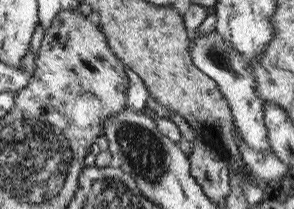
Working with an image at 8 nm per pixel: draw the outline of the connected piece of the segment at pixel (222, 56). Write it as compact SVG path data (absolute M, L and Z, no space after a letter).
M210 30L210 32L196 36L190 41L189 53L192 63L196 69L200 69L204 73L206 78L214 81L218 92L228 105L233 125L244 143L256 152L264 152L264 150L268 152L266 129L263 125L263 100L253 89L255 80L250 65L246 64L242 54L238 50L234 50L232 44L228 44L228 41L224 40L220 34L216 34L216 30Z

